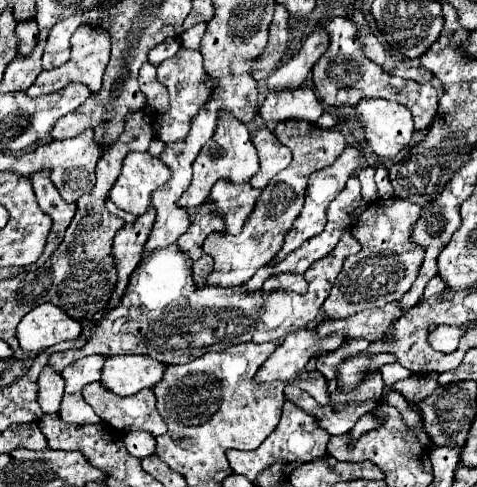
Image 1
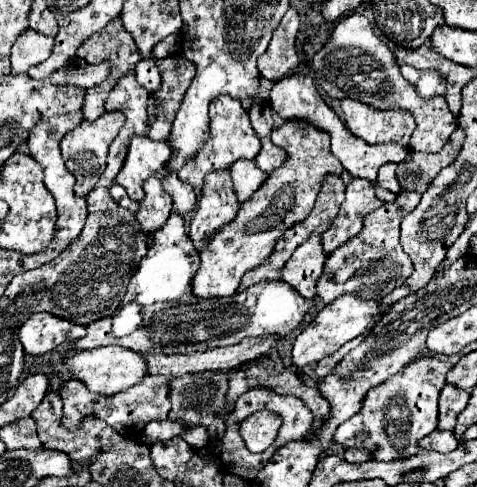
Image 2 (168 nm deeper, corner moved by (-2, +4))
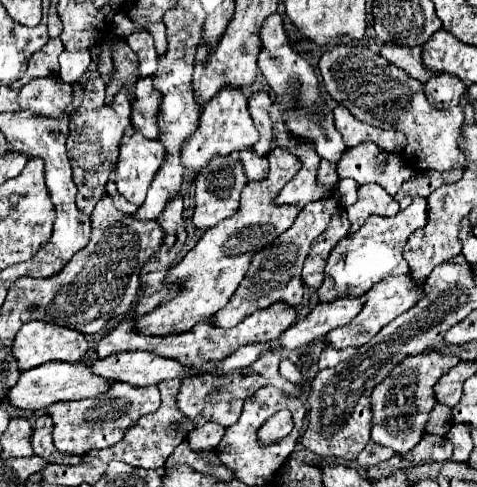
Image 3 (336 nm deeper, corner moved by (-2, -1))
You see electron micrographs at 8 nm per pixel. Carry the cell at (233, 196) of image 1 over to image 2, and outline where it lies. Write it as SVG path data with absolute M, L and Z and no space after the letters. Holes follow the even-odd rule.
M237 160L229 168L229 172L231 172L231 182L233 182L239 204L245 204L267 178L267 174L263 170L259 170L255 166L255 162L249 162L249 160Z

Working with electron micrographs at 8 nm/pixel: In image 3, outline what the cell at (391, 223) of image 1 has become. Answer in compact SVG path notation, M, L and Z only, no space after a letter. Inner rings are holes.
M415 197L413 203L407 209L399 211L395 217L371 215L359 231L343 237L329 255L329 261L325 267L325 281L317 289L319 301L327 303L327 301L339 299L343 295L361 297L363 293L367 293L367 289L371 289L375 283L379 283L387 277L407 275L409 265L403 259L403 247L405 247L407 239L411 237L411 233L415 233L417 229L423 229L425 221L427 221L425 209L427 209L427 201L423 197ZM347 261L355 261L355 265L339 267L339 263L347 263Z

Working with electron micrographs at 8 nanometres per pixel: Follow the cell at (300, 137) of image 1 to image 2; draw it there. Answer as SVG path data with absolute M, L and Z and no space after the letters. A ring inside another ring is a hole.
M287 120L271 132L271 140L285 148L289 158L261 184L261 188L245 204L241 204L237 218L213 234L201 256L201 266L193 278L193 294L201 298L231 296L237 292L243 274L267 260L275 250L275 240L287 228L305 220L315 204L321 180L327 174L341 174L341 162L331 154L331 136L307 120Z

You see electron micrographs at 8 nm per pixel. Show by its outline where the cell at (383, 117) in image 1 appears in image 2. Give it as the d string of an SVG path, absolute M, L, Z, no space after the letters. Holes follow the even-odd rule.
M345 98L341 100L345 126L351 134L365 140L367 144L409 144L409 138L415 130L415 120L409 112L401 108L377 110L359 100Z

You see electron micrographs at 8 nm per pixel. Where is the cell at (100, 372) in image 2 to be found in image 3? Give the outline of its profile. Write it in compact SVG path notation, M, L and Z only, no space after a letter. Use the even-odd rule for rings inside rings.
M51 361L47 365L39 365L31 371L21 373L15 387L11 387L7 401L15 409L21 409L21 411L25 411L25 409L37 411L37 409L45 409L45 407L59 403L59 401L79 401L79 399L99 397L107 389L109 389L109 383L103 377L93 375L89 365L83 365L83 363L71 365L71 363L63 363L63 361Z

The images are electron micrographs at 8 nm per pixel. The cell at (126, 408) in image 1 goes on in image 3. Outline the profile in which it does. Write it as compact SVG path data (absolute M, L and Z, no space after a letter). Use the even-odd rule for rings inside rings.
M119 381L111 383L111 389L107 389L107 393L101 393L95 399L49 405L47 415L51 415L53 419L53 445L65 455L85 455L93 449L107 449L121 441L129 425L133 425L139 417L157 411L159 405L161 397L155 385L133 387Z

